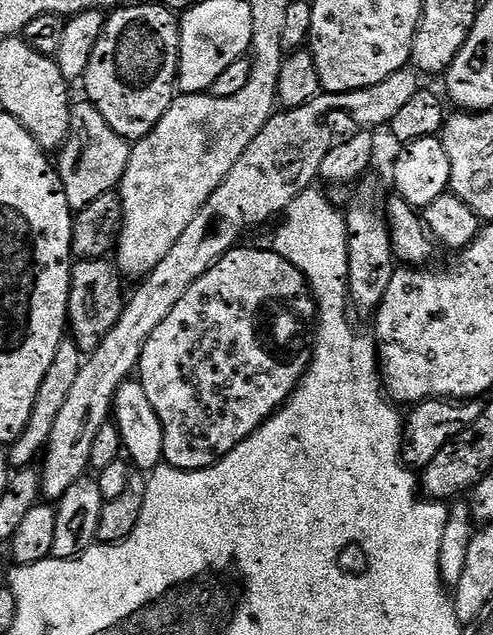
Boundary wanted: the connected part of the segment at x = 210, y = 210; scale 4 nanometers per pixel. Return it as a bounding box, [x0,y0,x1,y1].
[39,67,419,501]

